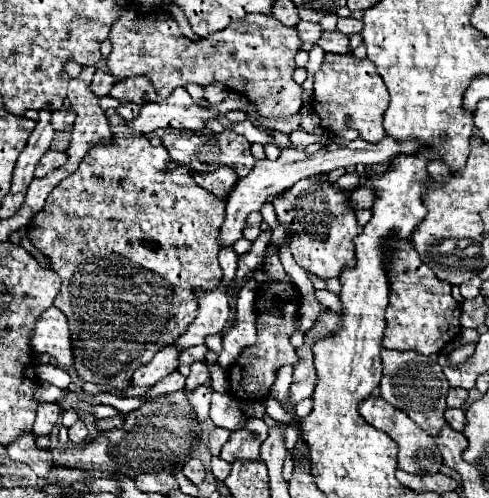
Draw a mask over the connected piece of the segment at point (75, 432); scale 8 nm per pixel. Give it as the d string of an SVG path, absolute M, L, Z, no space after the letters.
M77 421L73 427L69 427L69 441L75 445L81 445L87 441L87 427L83 421Z

